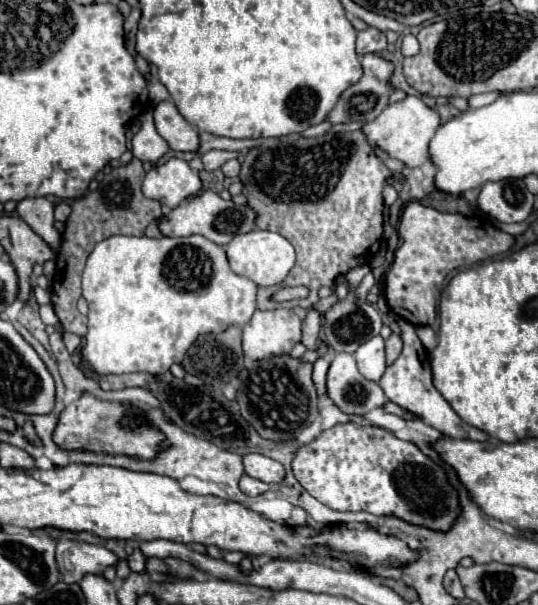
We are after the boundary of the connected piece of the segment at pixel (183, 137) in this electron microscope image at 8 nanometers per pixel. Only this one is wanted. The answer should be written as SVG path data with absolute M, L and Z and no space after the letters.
M171 99L161 101L155 107L155 127L173 151L187 151L187 153L199 151L197 129L181 117Z

